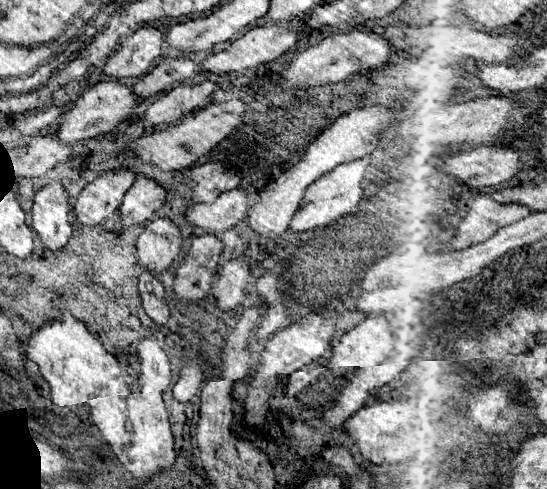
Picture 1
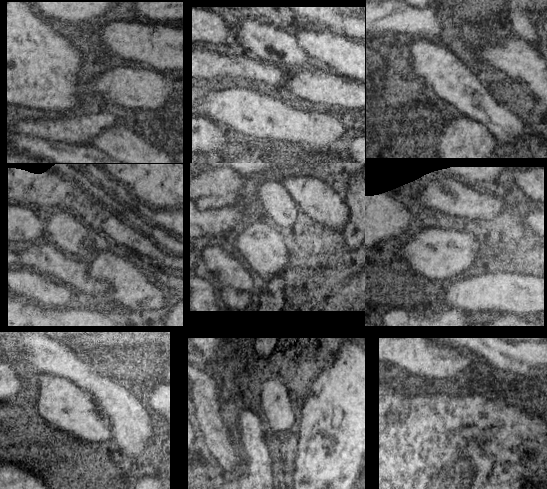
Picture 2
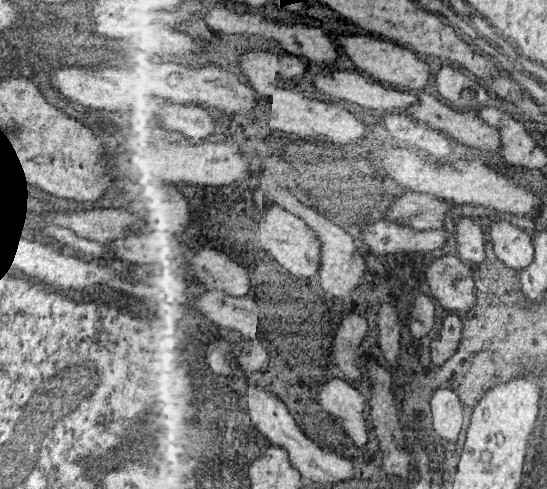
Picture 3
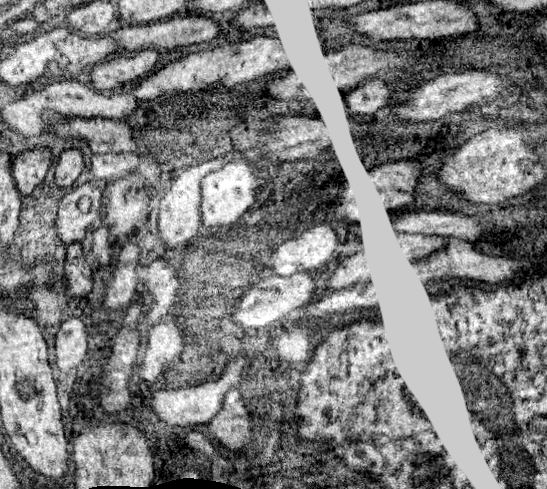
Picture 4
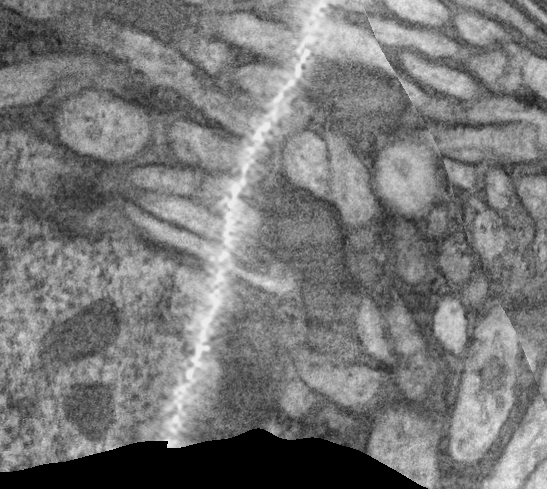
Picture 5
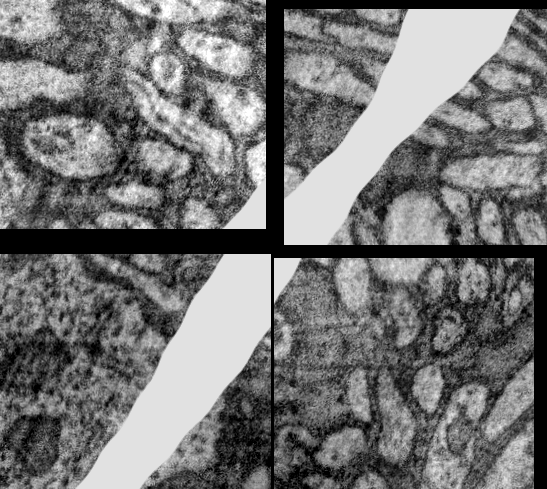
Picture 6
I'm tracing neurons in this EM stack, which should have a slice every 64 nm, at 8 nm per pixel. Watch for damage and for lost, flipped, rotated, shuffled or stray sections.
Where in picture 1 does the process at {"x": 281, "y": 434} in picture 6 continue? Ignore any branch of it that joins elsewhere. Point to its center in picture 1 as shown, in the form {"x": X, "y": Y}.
{"x": 384, "y": 431}

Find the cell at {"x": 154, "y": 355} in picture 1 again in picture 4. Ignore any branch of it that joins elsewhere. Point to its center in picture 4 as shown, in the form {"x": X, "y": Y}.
{"x": 72, "y": 340}

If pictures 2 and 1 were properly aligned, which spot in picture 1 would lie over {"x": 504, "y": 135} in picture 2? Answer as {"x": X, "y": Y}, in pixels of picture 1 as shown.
{"x": 329, "y": 433}

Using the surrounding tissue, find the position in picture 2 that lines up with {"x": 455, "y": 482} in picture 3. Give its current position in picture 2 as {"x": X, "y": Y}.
{"x": 294, "y": 480}

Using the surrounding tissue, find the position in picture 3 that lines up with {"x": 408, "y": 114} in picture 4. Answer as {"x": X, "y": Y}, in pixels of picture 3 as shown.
{"x": 163, "y": 139}

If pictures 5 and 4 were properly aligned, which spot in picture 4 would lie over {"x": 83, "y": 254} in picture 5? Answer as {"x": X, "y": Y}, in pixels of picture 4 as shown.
{"x": 486, "y": 302}

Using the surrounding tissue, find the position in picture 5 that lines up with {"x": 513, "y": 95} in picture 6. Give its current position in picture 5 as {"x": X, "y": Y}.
{"x": 499, "y": 53}

